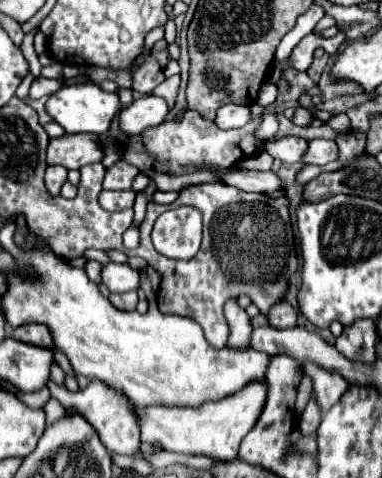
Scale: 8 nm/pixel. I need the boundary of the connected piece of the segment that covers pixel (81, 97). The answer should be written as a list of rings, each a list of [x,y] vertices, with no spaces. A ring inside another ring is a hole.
[[[77,83],[77,85],[61,85],[57,93],[53,93],[45,109],[53,121],[57,121],[67,133],[99,133],[103,135],[109,125],[113,115],[121,109],[117,93],[105,93],[97,83]]]

